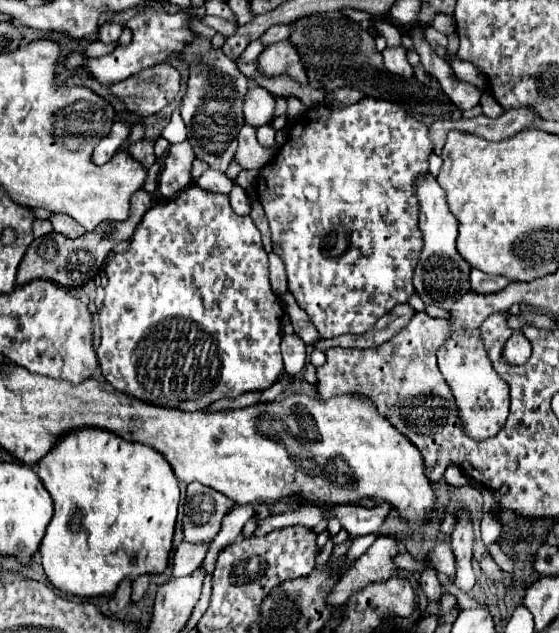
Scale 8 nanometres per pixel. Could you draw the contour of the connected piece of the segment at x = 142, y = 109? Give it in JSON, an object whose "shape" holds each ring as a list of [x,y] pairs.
{"shape":[[[156,64],[154,68],[138,72],[138,76],[112,84],[110,90],[124,100],[128,110],[146,118],[160,112],[176,98],[180,90],[180,74],[170,64]]]}

